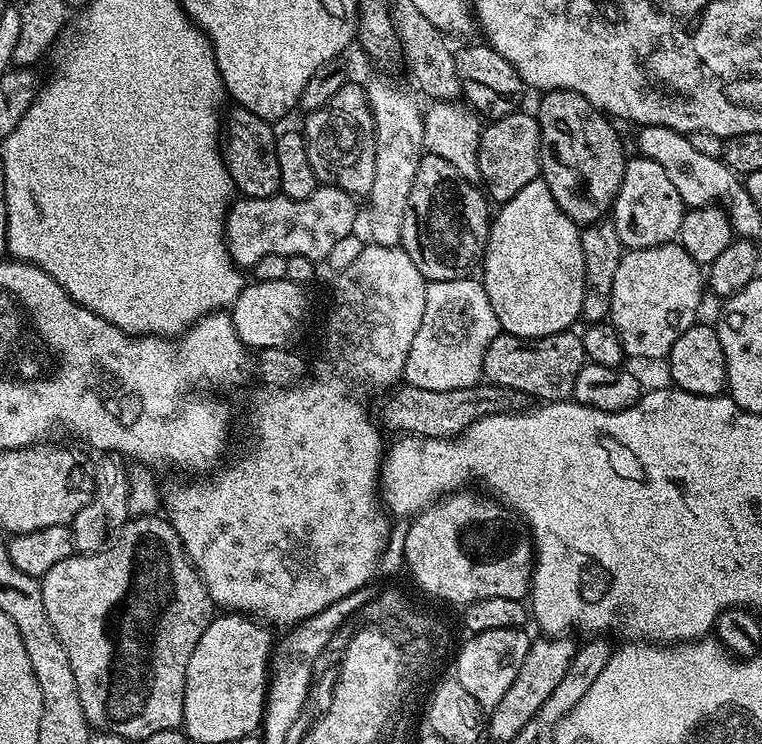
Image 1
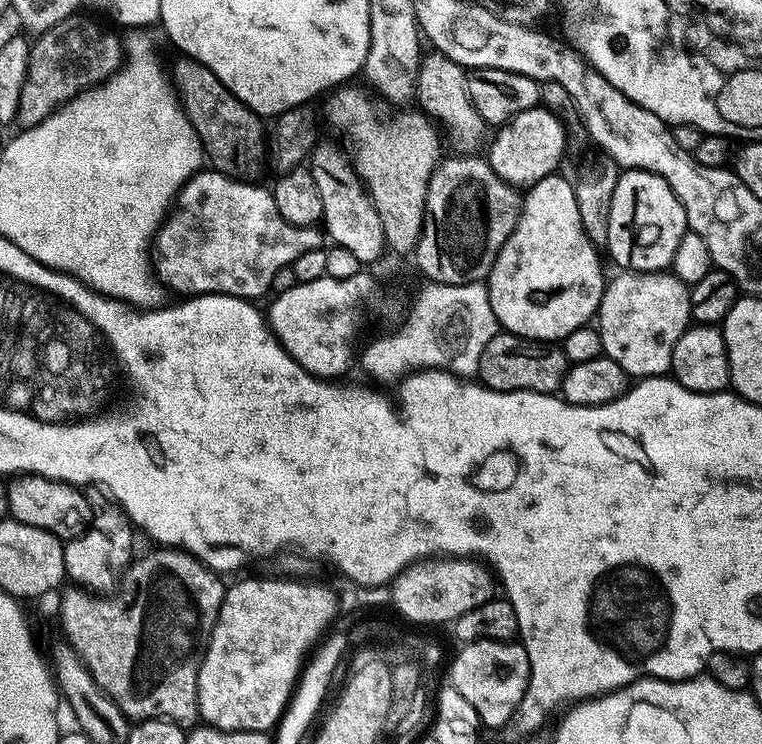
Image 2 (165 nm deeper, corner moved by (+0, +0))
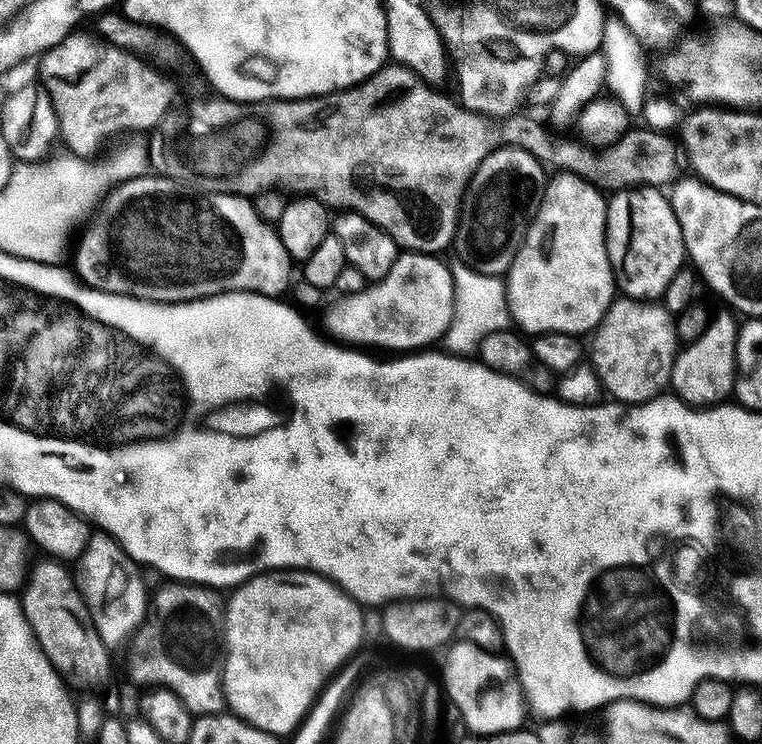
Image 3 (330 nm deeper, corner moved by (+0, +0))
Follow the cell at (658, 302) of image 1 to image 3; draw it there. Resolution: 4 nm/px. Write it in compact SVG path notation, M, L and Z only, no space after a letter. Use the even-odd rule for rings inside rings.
M617 298L606 310L590 339L590 363L605 393L613 401L642 404L661 395L669 387L678 337L673 317L664 306L648 300Z

